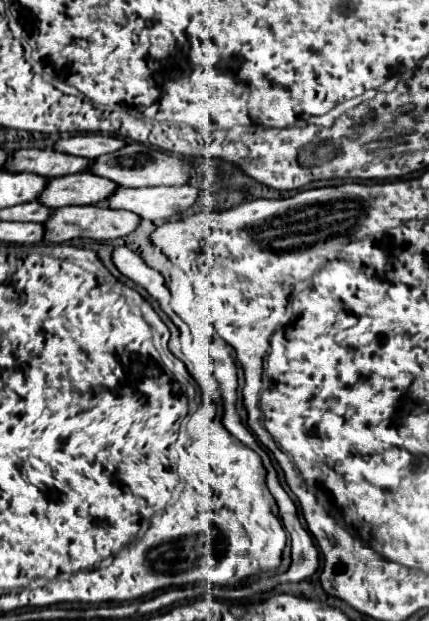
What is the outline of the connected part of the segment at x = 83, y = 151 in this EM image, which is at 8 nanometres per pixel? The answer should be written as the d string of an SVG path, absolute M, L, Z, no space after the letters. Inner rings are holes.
M79 134L71 138L59 138L53 144L53 150L71 154L71 156L83 156L83 158L97 158L109 152L115 152L123 148L125 144L109 134Z

